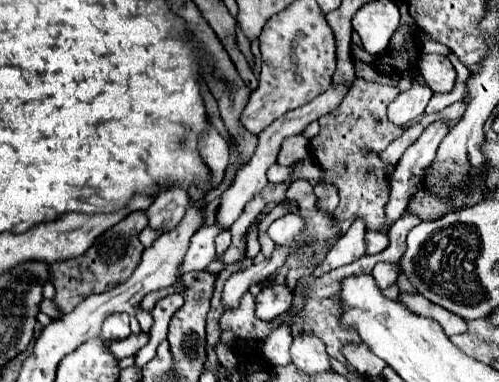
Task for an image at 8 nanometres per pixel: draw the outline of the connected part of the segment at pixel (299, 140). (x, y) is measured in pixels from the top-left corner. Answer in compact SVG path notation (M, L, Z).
M293 135L287 137L281 143L281 151L277 157L279 165L293 165L295 161L301 161L307 155L307 141L303 135Z

